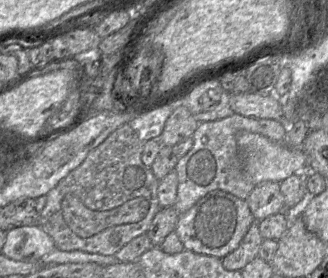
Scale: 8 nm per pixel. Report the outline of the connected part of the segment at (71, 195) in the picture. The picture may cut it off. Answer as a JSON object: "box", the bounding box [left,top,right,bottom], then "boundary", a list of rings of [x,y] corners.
{"box":[39,124,161,255],"boundary":[[[124,124],[91,150],[77,168],[49,191],[39,226],[53,238],[56,249],[115,255],[131,240],[149,230],[154,216],[161,208],[157,195],[160,180],[142,161],[145,142],[133,127]]]}

